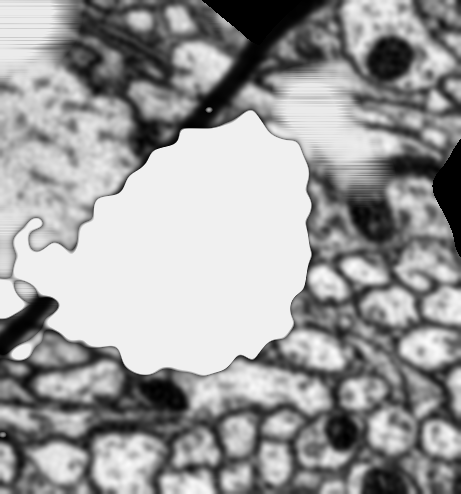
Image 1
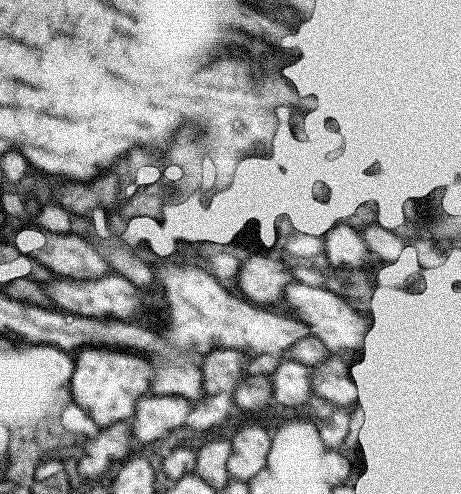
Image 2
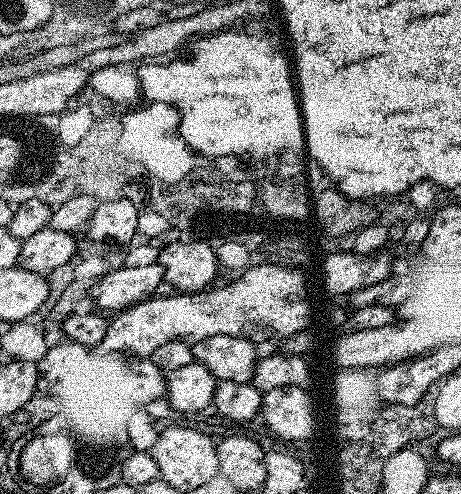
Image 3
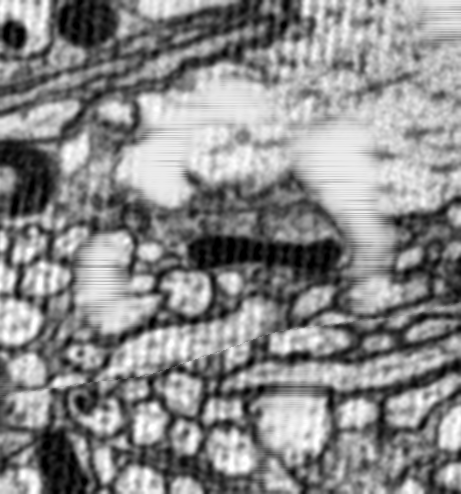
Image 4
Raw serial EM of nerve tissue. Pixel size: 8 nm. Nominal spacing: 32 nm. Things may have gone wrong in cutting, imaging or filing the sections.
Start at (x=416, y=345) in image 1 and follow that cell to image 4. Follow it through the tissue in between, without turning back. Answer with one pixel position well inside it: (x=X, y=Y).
(x=9, y=323)

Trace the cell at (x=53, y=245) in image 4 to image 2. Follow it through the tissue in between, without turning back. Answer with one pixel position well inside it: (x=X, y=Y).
(x=390, y=248)

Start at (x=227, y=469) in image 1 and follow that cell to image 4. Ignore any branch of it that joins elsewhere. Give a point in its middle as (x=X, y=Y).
(x=184, y=437)

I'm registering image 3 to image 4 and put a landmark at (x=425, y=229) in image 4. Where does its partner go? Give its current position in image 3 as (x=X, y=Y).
(x=389, y=210)

